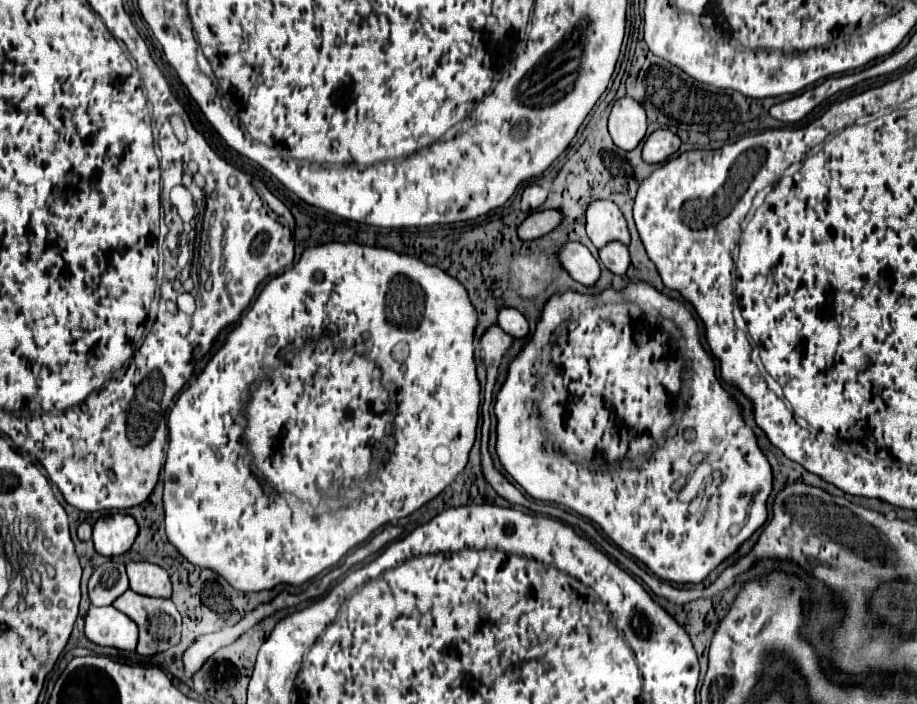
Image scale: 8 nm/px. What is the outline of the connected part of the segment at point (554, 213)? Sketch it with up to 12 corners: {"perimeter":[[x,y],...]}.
{"perimeter":[[559,210],[533,212],[521,226],[521,240],[535,240],[563,222]]}

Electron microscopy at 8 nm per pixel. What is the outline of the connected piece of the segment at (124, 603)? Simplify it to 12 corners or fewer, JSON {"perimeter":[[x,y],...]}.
{"perimeter":[[127,590],[113,604],[139,626],[137,652],[153,656],[181,640],[171,600]]}

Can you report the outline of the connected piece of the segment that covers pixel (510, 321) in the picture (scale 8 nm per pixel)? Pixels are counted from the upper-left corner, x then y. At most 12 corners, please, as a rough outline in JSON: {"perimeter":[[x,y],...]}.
{"perimeter":[[515,308],[499,312],[499,326],[513,338],[525,338],[529,324]]}

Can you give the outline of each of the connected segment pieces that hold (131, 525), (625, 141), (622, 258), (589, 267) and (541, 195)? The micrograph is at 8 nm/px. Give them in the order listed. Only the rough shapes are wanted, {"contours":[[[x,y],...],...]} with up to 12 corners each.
{"contours":[[[105,514],[93,524],[103,556],[125,554],[137,536],[135,518]],[[619,98],[609,114],[613,142],[637,148],[647,118],[643,106]],[[621,242],[599,250],[599,258],[613,274],[629,268],[629,250]],[[579,242],[563,246],[561,262],[587,288],[599,280],[599,262]],[[527,186],[521,196],[521,210],[537,210],[547,198],[547,190]]]}

